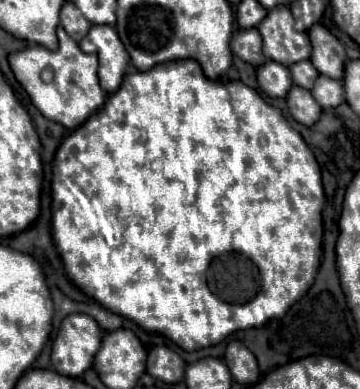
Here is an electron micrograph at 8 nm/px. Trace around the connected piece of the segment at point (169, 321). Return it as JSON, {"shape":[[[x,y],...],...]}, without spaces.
{"shape":[[[179,59],[179,61],[167,61],[167,63],[161,63],[161,65],[155,65],[153,69],[149,71],[137,71],[137,73],[131,73],[125,77],[121,89],[113,95],[109,95],[107,103],[93,115],[89,117],[89,121],[85,121],[85,125],[81,125],[81,129],[75,129],[71,131],[63,143],[59,145],[57,153],[55,153],[55,161],[53,161],[53,181],[51,181],[51,189],[53,189],[53,241],[55,241],[55,247],[63,259],[63,267],[65,267],[65,273],[69,275],[69,279],[89,297],[93,297],[97,303],[101,303],[105,309],[109,309],[111,313],[117,313],[121,317],[127,317],[131,319],[133,323],[137,323],[139,327],[143,327],[145,331],[153,331],[153,333],[161,333],[163,337],[171,339],[173,343],[177,343],[181,349],[185,351],[195,351],[195,349],[203,349],[203,347],[211,347],[211,345],[217,345],[219,341],[223,341],[223,337],[235,333],[235,331],[241,331],[241,329],[251,329],[251,327],[261,327],[265,325],[267,321],[271,319],[277,319],[277,317],[283,317],[289,307],[293,303],[297,303],[307,291],[309,287],[313,285],[313,279],[315,279],[315,273],[319,269],[319,263],[321,263],[321,237],[323,237],[323,221],[321,221],[321,209],[325,203],[325,193],[322,185],[321,169],[315,157],[311,155],[311,149],[305,145],[303,137],[287,123],[287,119],[283,117],[283,113],[277,109],[277,107],[271,107],[269,103],[265,103],[261,99],[261,95],[247,87],[245,83],[241,81],[229,81],[229,83],[217,83],[217,81],[211,81],[203,75],[201,67],[197,61],[191,61],[191,59]]]}

